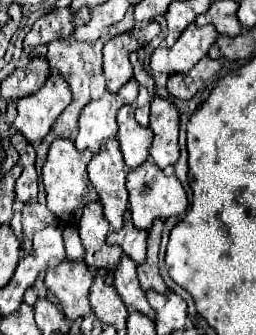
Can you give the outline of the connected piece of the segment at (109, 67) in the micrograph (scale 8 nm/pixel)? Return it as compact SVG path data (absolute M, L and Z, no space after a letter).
M133 31L115 35L115 37L111 37L111 41L107 41L107 45L103 49L103 71L105 71L105 79L107 79L107 89L111 93L119 91L133 77L129 53L137 51L139 47L141 45Z

